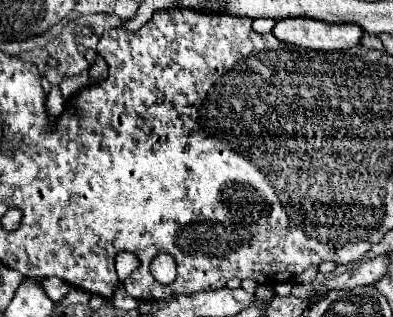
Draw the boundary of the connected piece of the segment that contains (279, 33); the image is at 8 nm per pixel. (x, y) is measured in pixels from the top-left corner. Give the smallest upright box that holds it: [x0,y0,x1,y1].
[272,18,364,50]

